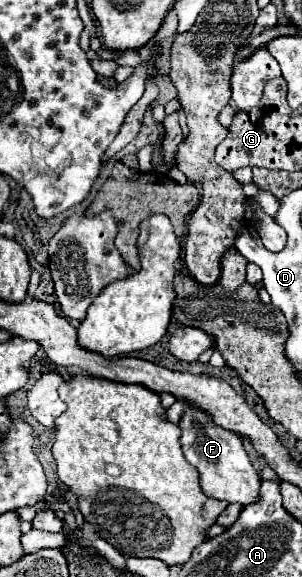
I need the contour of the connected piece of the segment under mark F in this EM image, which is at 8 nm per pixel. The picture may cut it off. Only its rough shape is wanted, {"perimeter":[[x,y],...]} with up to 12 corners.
{"perimeter":[[188,404],[184,458],[206,496],[258,502],[260,474],[238,434]]}

